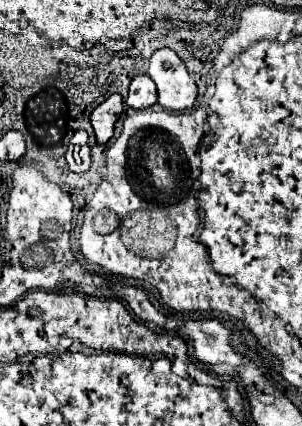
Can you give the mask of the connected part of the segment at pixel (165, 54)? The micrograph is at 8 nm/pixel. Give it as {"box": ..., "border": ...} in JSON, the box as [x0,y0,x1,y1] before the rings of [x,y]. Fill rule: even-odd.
{"box":[147,48,197,110],"border":[[[159,48],[153,52],[147,74],[157,86],[159,104],[163,108],[187,110],[195,104],[197,84],[173,50]]]}

